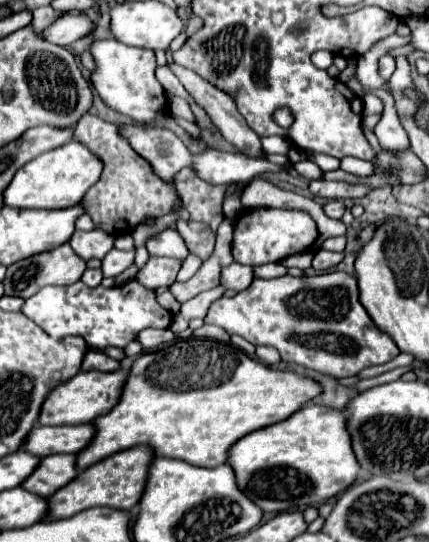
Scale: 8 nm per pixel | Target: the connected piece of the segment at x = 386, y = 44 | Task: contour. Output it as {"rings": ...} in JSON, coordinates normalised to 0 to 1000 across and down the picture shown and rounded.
{"rings":[[[909,65],[904,72],[886,72],[876,83],[867,83],[853,101],[834,105],[834,146],[848,157],[848,164],[895,164],[895,146],[886,146],[886,138],[876,138],[876,120],[881,109],[890,101],[900,101],[904,94],[946,83],[956,72],[951,68],[932,68],[932,65]]]}

